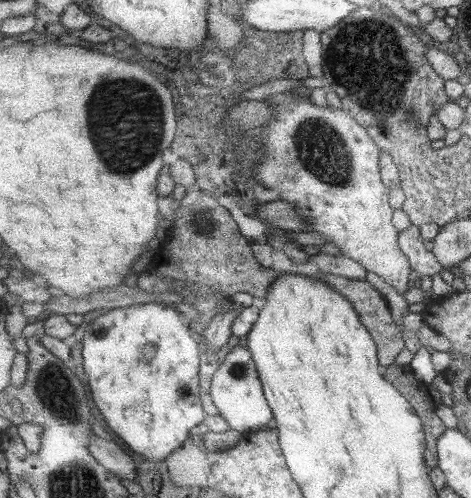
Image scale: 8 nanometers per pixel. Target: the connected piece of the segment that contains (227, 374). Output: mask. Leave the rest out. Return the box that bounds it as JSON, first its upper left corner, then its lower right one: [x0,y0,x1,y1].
[212,345,275,434]

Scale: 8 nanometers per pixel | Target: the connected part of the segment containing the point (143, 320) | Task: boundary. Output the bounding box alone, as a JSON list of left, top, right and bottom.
[82,302,208,464]

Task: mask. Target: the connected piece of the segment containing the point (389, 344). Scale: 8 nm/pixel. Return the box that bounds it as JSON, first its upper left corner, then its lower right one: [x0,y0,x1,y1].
[314,271,405,369]

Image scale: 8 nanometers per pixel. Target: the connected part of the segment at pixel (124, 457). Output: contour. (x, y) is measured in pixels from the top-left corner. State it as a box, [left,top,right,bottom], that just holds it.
[90,437,136,482]

